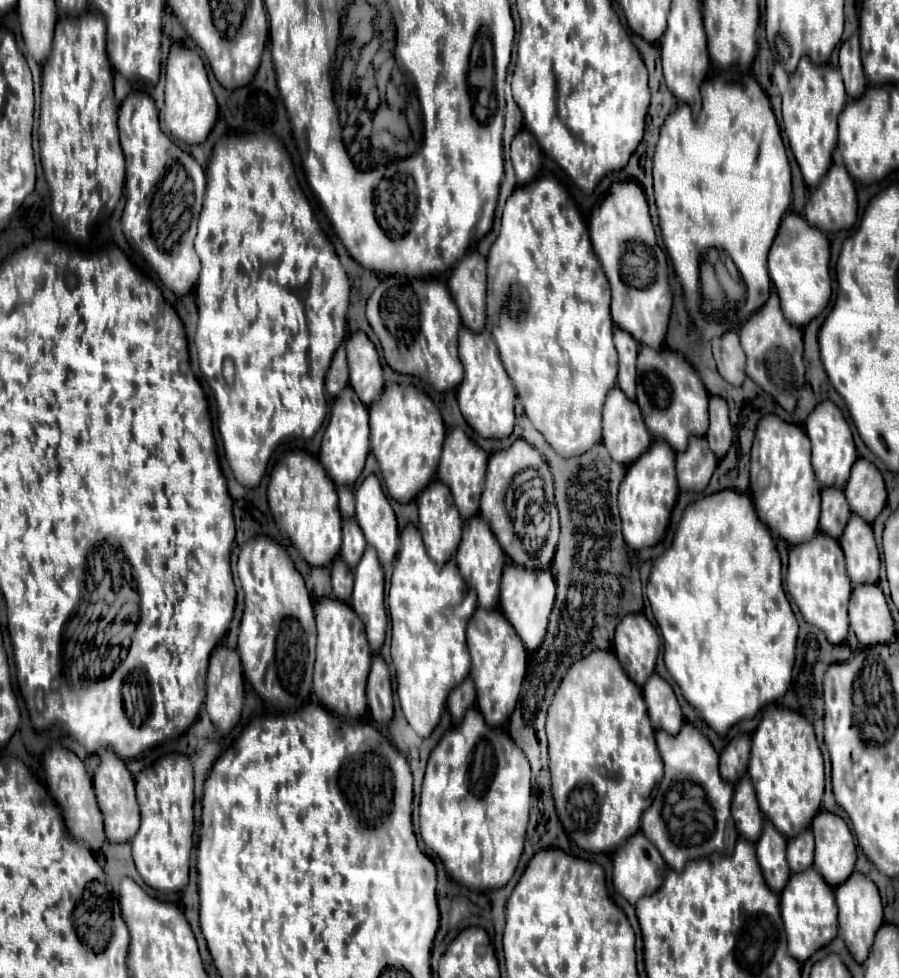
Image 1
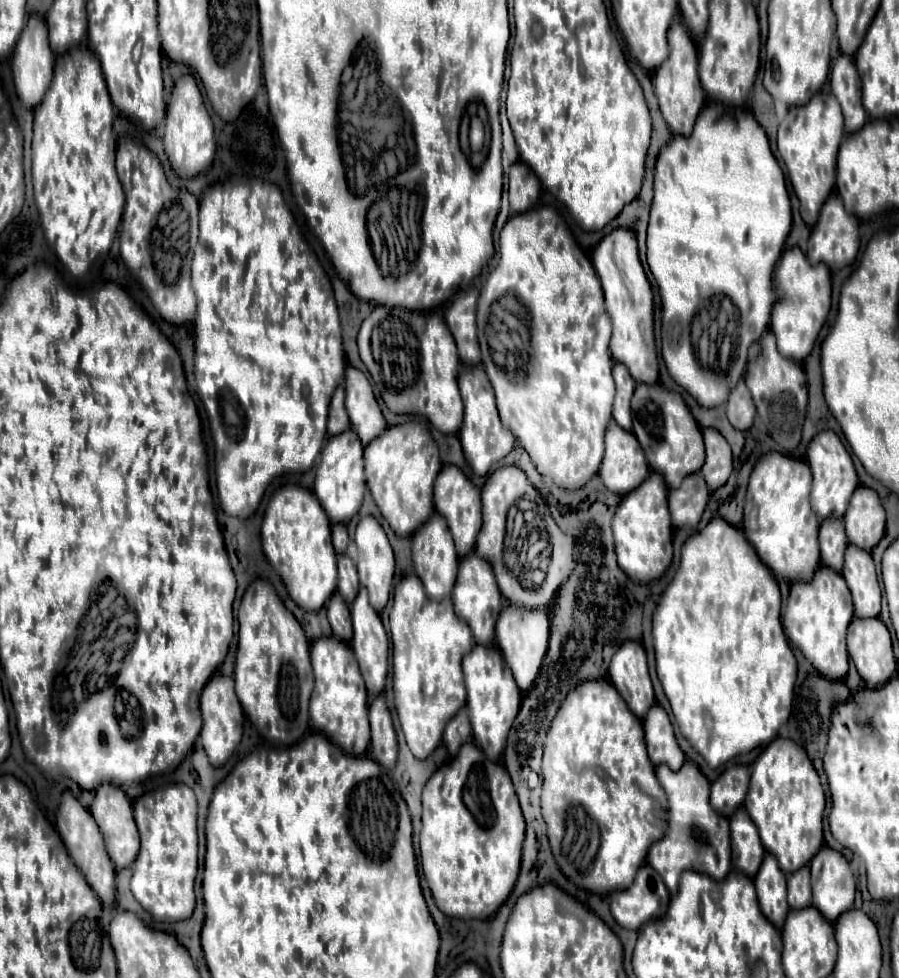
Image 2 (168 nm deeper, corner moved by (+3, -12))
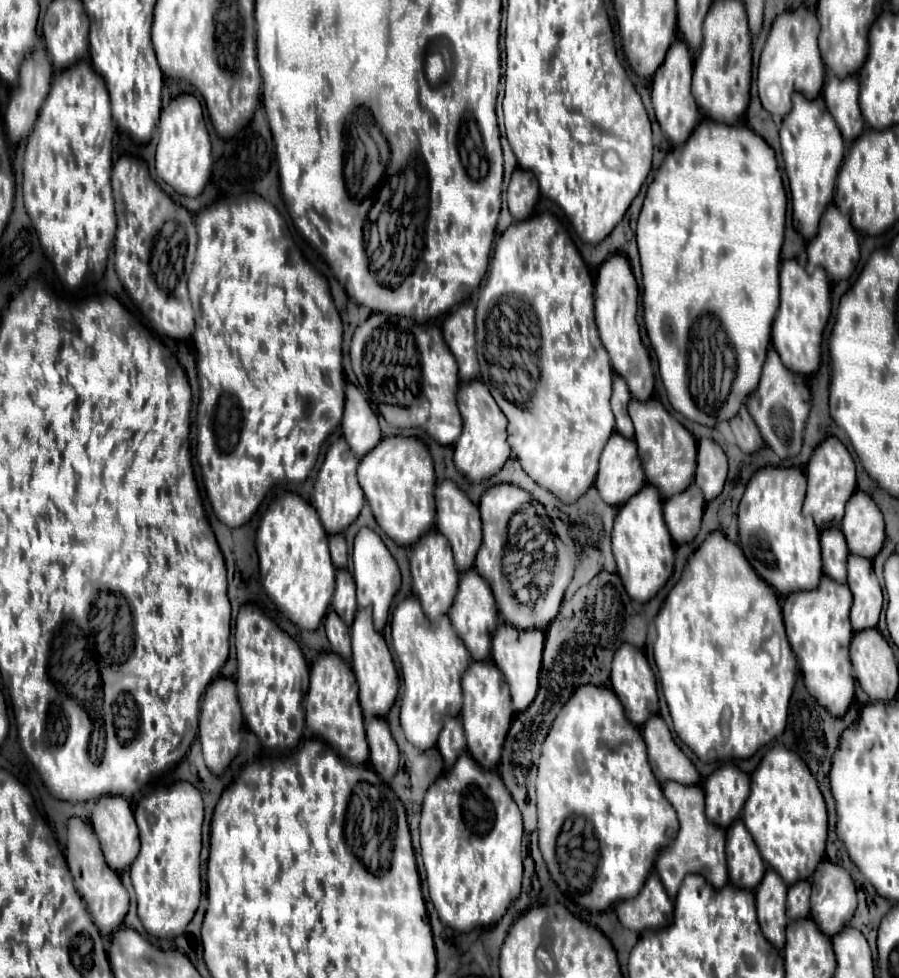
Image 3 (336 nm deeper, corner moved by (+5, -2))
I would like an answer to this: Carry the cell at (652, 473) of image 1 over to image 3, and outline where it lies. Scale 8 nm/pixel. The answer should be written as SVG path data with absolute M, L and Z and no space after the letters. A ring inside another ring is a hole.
M645 485L629 503L617 509L615 525L613 525L613 557L617 563L617 573L625 585L625 591L631 599L647 603L655 597L655 593L667 583L673 575L675 549L669 539L669 531L665 531L665 521L661 519L661 495L653 491L653 487Z

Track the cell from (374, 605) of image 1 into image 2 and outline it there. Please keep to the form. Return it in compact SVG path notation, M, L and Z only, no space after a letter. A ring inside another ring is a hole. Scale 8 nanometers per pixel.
M361 585L359 593L355 597L355 601L351 603L351 621L353 621L353 639L351 639L351 647L355 649L355 657L359 661L369 697L375 697L375 693L381 693L385 687L385 677L387 677L387 657L389 657L389 641L387 641L387 633L383 629L381 617L379 613L371 607L369 597L367 597L367 589Z

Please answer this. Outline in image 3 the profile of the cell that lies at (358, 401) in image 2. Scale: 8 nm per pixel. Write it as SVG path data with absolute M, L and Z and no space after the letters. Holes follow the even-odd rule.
M347 383L345 389L345 415L341 433L357 459L365 457L381 441L379 421L375 413L365 401L361 389L351 383Z

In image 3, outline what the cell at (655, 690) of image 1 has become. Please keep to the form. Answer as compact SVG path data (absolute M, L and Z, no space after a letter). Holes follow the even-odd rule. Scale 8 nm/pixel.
M659 715L649 719L641 733L647 745L651 769L661 785L667 781L677 781L681 785L701 785L697 769L675 745L671 731L667 729L665 721Z

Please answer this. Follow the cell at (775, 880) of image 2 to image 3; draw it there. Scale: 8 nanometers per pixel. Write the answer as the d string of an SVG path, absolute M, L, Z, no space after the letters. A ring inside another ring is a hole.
M767 871L761 885L755 889L759 927L765 939L779 951L785 947L785 929L789 923L785 915L785 895L787 887L775 871Z

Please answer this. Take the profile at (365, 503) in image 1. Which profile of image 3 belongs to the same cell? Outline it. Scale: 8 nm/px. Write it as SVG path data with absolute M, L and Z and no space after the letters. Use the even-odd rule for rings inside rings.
M363 527L357 537L355 537L355 545L353 545L353 577L355 577L355 585L357 585L357 605L361 609L371 607L373 611L373 625L375 631L383 631L387 617L389 617L389 607L393 603L393 597L397 595L399 587L401 587L401 573L399 567L395 563L395 559L391 557L391 553L387 551L387 547L383 545L381 537Z

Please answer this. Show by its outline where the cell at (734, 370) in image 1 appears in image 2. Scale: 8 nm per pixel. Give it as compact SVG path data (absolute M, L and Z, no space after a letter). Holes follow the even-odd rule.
M739 379L735 387L729 391L727 399L727 417L733 427L749 429L755 417L755 403L751 401L751 393L745 387L745 381Z

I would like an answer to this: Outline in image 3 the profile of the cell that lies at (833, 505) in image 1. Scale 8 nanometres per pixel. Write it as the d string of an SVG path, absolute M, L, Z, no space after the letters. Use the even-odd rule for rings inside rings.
M839 529L821 531L821 555L825 575L837 583L847 583L847 543Z

